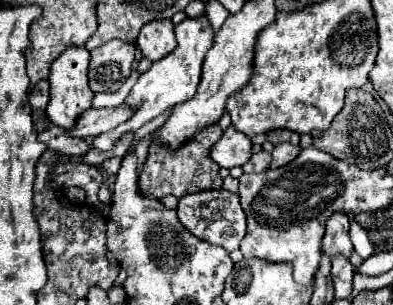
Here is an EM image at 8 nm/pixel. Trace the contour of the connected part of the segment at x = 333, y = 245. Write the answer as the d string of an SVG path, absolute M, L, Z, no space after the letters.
M334 213L328 217L326 221L326 233L324 233L324 253L328 257L336 257L336 255L344 255L350 257L354 253L354 247L350 243L350 235L348 235L348 215L344 213Z

